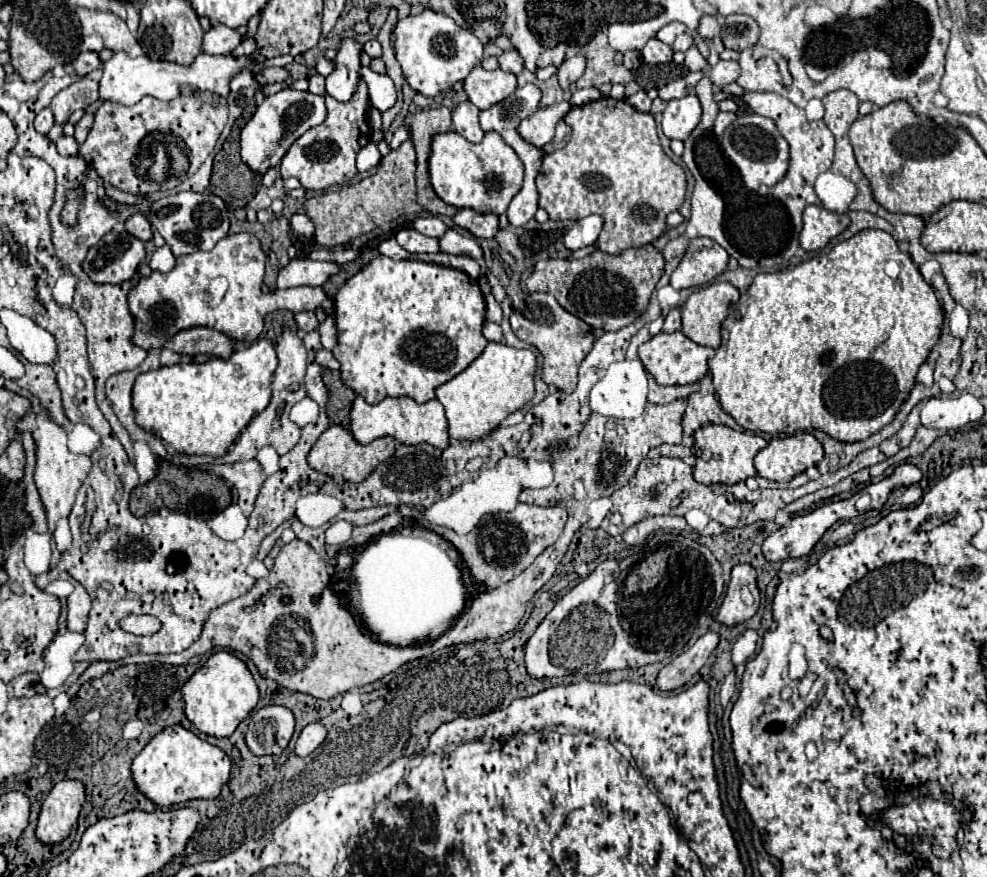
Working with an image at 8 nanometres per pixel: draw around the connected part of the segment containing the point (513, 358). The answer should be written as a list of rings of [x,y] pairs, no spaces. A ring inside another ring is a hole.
[[[488,343],[484,353],[476,357],[462,373],[436,389],[436,399],[444,405],[446,411],[450,439],[480,439],[494,431],[506,415],[522,409],[534,397],[534,371],[536,355],[530,349]]]

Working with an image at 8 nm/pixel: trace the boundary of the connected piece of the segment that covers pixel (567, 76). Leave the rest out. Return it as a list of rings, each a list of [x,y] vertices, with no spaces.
[[[578,53],[578,55],[566,59],[566,61],[558,67],[558,73],[556,73],[558,79],[560,79],[562,89],[568,89],[570,83],[574,83],[576,79],[580,79],[582,73],[584,73],[584,69],[586,69],[586,55]]]

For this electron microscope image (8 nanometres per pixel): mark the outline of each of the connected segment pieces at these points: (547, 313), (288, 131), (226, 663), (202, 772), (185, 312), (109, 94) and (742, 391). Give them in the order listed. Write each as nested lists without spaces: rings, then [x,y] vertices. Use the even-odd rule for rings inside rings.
[[[528,293],[518,309],[514,309],[512,317],[512,331],[520,341],[534,345],[542,353],[542,381],[554,385],[564,393],[572,393],[576,389],[576,375],[582,359],[592,349],[596,337],[582,319],[574,317],[572,313],[564,311],[558,301],[550,293]]]
[[[284,87],[280,93],[266,97],[258,107],[252,119],[244,125],[240,133],[240,157],[256,173],[264,175],[268,169],[280,169],[282,157],[288,153],[292,143],[306,133],[308,129],[320,125],[326,119],[326,105],[322,95],[312,95],[310,91],[294,91]]]
[[[218,651],[184,683],[182,697],[186,703],[186,717],[202,733],[212,737],[230,737],[238,723],[256,707],[258,685],[242,659],[234,653]]]
[[[182,725],[166,727],[132,761],[136,787],[160,807],[184,803],[188,799],[216,799],[230,777],[230,757],[216,745],[196,737]]]
[[[236,233],[220,239],[212,251],[198,251],[178,257],[176,267],[168,273],[154,271],[150,277],[142,277],[128,297],[130,313],[134,313],[136,319],[134,341],[138,341],[138,345],[142,345],[144,349],[162,349],[166,339],[170,339],[174,333],[198,325],[220,329],[220,333],[234,341],[256,341],[264,329],[264,319],[256,323],[250,321],[254,313],[250,303],[258,301],[262,293],[264,261],[266,257],[260,249],[260,241],[248,233]],[[218,275],[224,275],[228,279],[228,291],[222,303],[216,309],[210,309],[206,289],[208,283]],[[250,325],[258,325],[258,337],[254,335],[254,329],[250,329]]]
[[[118,51],[112,55],[110,61],[102,65],[102,79],[100,79],[100,99],[114,101],[120,105],[136,105],[142,97],[150,95],[162,101],[170,101],[182,93],[192,91],[214,91],[228,97],[230,79],[240,73],[244,67],[252,63],[250,57],[230,57],[230,55],[206,55],[200,53],[190,65],[178,65],[172,61],[152,61],[150,57],[136,57],[132,59],[128,53]]]
[[[866,229],[856,233],[854,237],[840,241],[830,253],[822,253],[818,257],[812,257],[794,269],[784,269],[776,273],[760,273],[754,277],[752,285],[741,294],[740,301],[736,303],[736,309],[722,321],[722,343],[716,349],[716,355],[708,359],[710,373],[714,373],[714,387],[720,401],[720,407],[744,429],[748,431],[762,431],[762,433],[786,433],[792,435],[796,431],[824,431],[830,437],[854,443],[870,437],[878,429],[882,429],[886,423],[890,423],[904,403],[906,395],[916,383],[916,371],[918,367],[928,359],[928,353],[932,345],[940,339],[944,323],[944,311],[934,295],[934,289],[922,279],[918,267],[912,263],[908,253],[902,253],[894,241],[894,237],[886,231]]]

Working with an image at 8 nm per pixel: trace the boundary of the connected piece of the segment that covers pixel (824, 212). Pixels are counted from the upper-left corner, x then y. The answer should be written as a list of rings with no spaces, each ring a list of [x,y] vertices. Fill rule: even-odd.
[[[808,205],[802,215],[804,227],[800,231],[800,247],[806,251],[822,249],[832,237],[850,225],[848,213],[832,213],[822,205]]]

